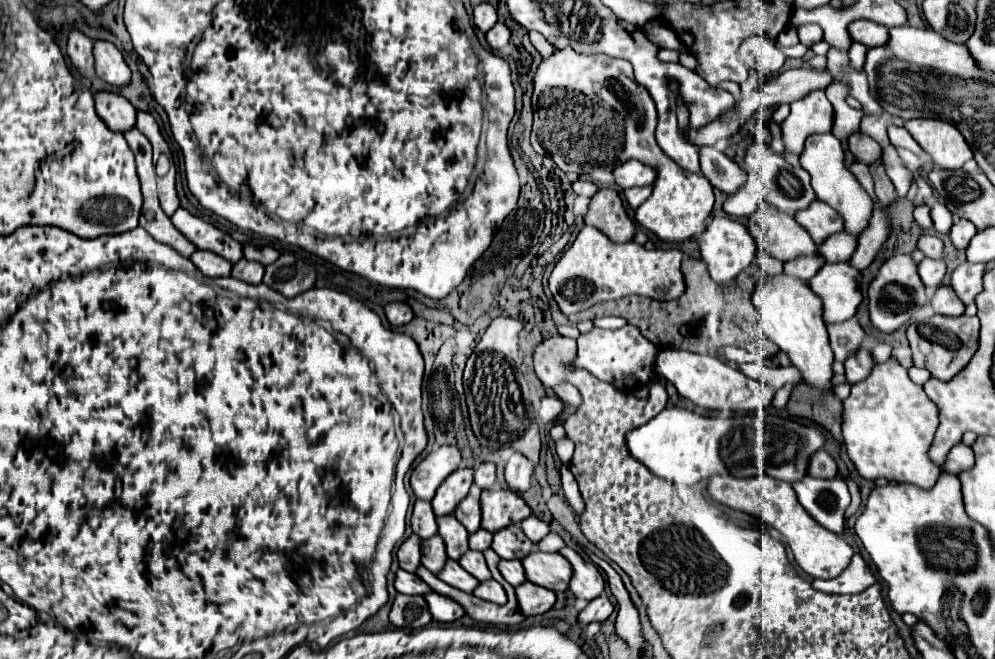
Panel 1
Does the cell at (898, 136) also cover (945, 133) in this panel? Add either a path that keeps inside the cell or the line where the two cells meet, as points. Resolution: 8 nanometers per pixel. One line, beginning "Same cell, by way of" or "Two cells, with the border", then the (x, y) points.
Two cells, with the border (904, 127), (906, 127), (906, 130), (910, 132), (910, 134), (916, 139), (916, 142), (918, 142), (918, 144), (923, 148), (924, 154)

